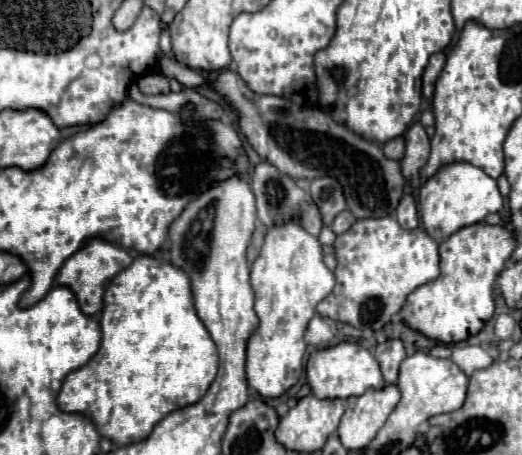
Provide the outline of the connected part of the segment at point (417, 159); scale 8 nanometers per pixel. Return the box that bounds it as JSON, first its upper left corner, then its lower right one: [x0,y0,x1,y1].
[400,123,430,187]

